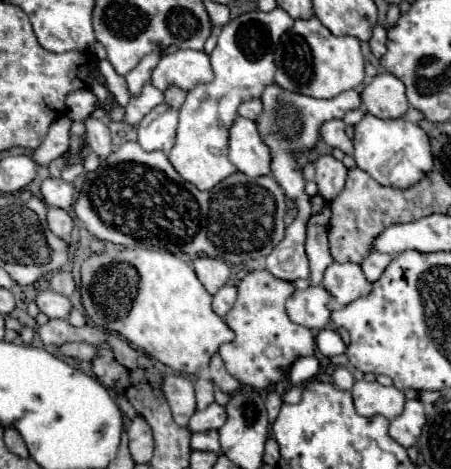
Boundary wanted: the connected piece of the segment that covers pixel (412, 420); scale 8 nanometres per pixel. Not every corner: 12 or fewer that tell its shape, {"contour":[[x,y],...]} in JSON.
{"contour":[[406,401],[390,421],[390,437],[412,447],[426,423],[424,405]]}

